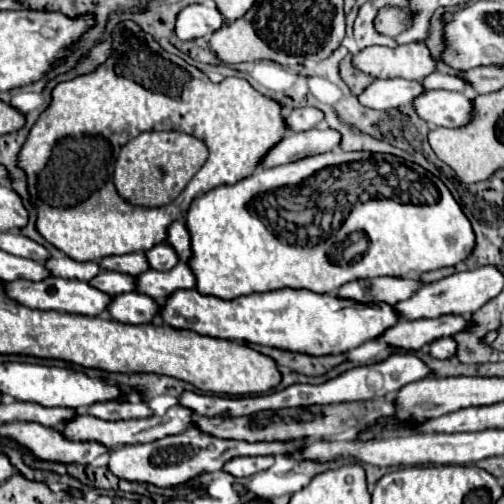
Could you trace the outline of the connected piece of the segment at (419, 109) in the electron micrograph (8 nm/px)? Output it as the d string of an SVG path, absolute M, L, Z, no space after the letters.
M423 91L413 99L415 113L431 127L459 127L471 117L471 101L457 91Z

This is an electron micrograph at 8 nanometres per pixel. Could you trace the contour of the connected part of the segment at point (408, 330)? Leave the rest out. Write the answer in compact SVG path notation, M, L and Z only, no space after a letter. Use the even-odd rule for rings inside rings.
M447 315L447 317L423 319L423 321L401 319L393 327L389 327L385 333L381 333L377 341L383 341L391 347L415 351L439 337L453 337L455 333L465 331L467 327L469 327L469 321L459 315Z

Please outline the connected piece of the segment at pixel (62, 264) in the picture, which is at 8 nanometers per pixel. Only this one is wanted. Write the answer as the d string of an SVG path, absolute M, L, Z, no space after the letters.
M47 247L47 249L49 249L49 259L43 265L55 277L77 279L77 281L91 281L91 277L95 277L99 273L99 265L95 261L81 263L81 261L75 261L75 259L63 255L55 247Z

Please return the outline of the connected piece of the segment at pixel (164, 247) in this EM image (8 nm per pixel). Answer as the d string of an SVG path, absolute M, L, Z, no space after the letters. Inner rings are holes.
M159 243L159 245L151 247L149 251L145 251L145 257L147 257L149 267L155 271L173 269L179 263L179 259L175 257L175 251L167 243Z

